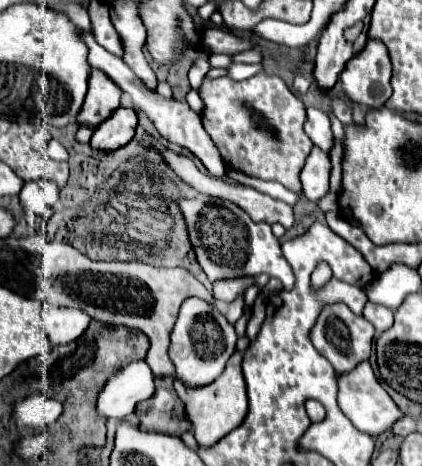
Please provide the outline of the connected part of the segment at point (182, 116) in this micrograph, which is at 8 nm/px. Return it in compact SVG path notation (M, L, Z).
M83 33L83 39L85 39L87 47L89 47L89 65L95 67L95 69L105 71L125 93L129 93L131 99L133 99L133 105L135 105L137 109L141 109L141 111L147 113L147 117L153 121L153 125L157 127L157 131L161 133L163 139L167 139L169 143L177 143L177 145L189 149L189 151L207 167L207 171L209 171L213 177L223 177L223 175L225 175L225 163L221 161L221 155L217 153L215 143L211 141L211 137L207 137L207 131L205 131L203 125L201 125L201 117L187 105L187 101L177 101L177 99L173 99L173 97L167 99L167 97L161 97L159 93L153 93L153 91L129 69L129 65L127 65L121 57L115 57L115 55L111 55L107 49L103 49L103 47L95 41L93 35Z

